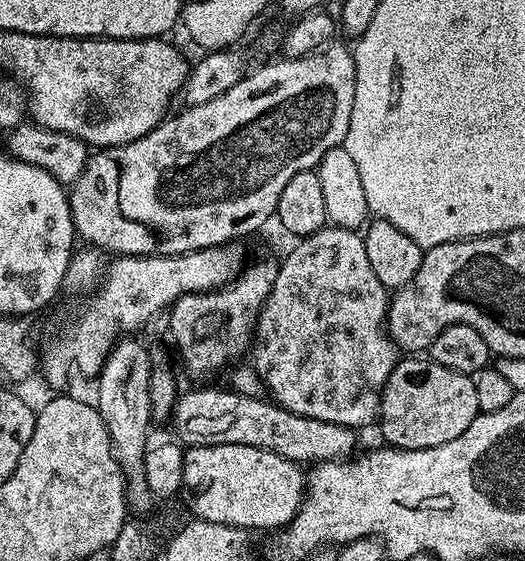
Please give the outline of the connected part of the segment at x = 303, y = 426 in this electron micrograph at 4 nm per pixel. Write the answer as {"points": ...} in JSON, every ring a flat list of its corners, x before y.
{"points":[[231,387,181,392,172,409,171,423,176,428,175,436,188,447,249,445,269,449,297,463,319,463,347,458,351,454,348,452,355,447,358,436,357,430,349,429,347,425,303,417,264,397,242,395]]}

